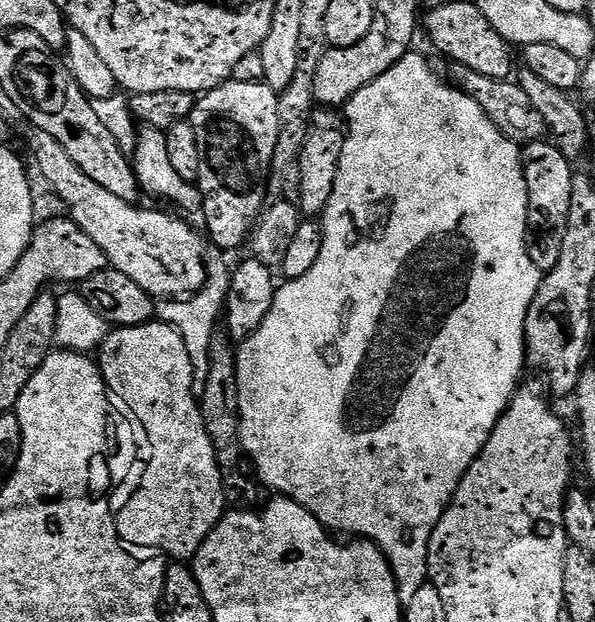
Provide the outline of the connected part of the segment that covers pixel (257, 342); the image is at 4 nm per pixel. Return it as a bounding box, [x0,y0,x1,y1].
[236,52,544,600]

